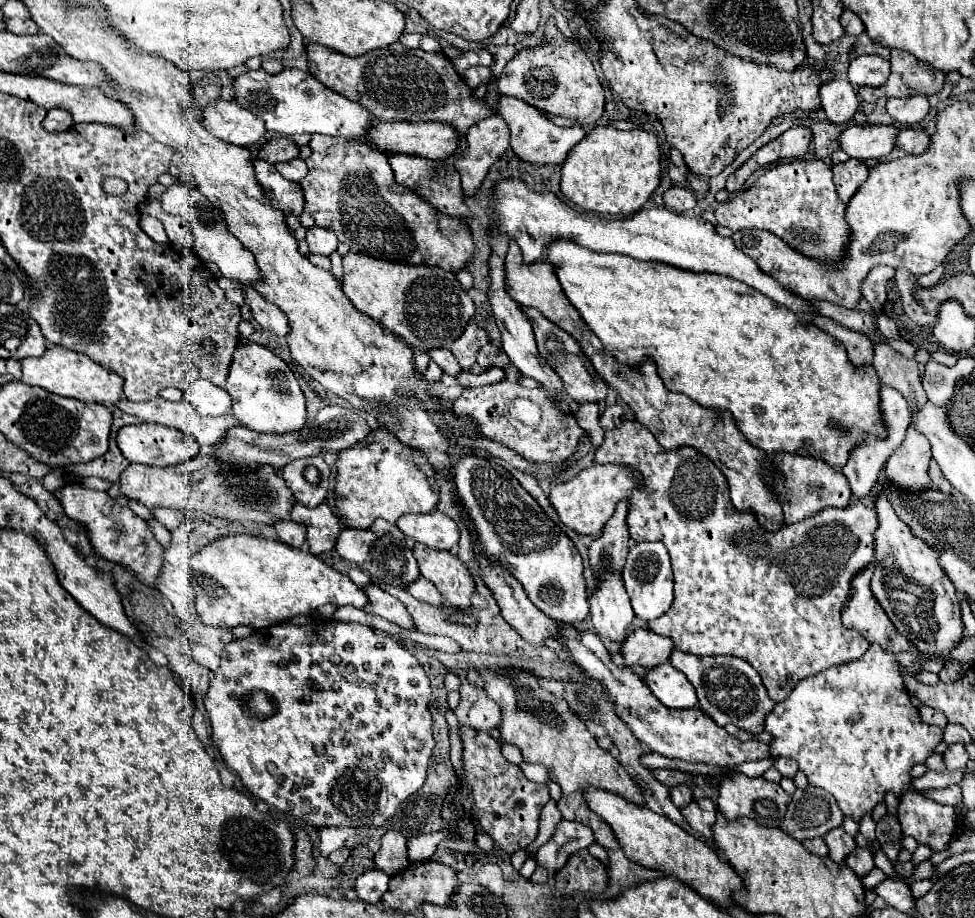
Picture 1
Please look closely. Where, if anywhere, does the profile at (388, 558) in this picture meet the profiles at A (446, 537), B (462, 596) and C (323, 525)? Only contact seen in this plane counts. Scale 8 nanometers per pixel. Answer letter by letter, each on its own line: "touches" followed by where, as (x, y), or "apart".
A: touches (400, 530)
B: touches (416, 561)
C: touches (336, 537)

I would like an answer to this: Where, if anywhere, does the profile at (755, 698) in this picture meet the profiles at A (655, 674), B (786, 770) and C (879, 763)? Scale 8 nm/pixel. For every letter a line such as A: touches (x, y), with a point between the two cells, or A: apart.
A: touches (687, 679)
B: apart
C: touches (766, 715)

